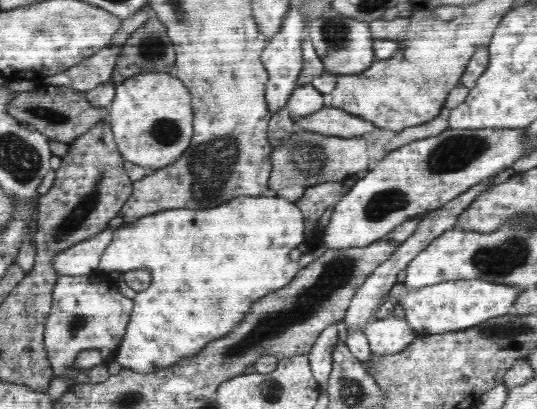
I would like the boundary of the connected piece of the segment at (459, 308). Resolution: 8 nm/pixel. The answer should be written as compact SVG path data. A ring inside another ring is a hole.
M453 280L440 282L419 291L402 291L402 284L397 283L391 289L390 302L394 306L403 306L408 324L415 329L416 336L440 334L465 328L476 327L495 316L508 315L509 308L516 302L521 292L494 284L485 280Z

